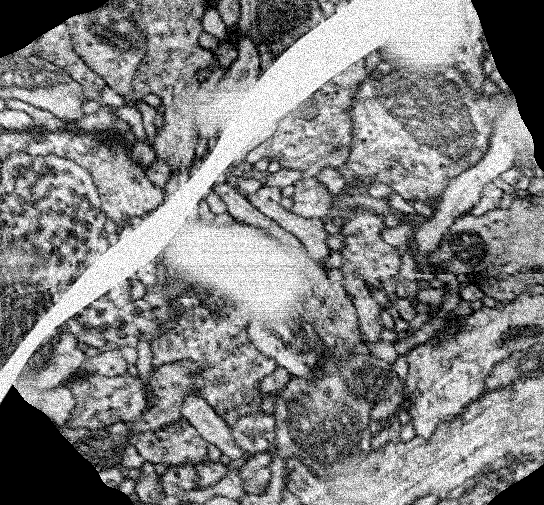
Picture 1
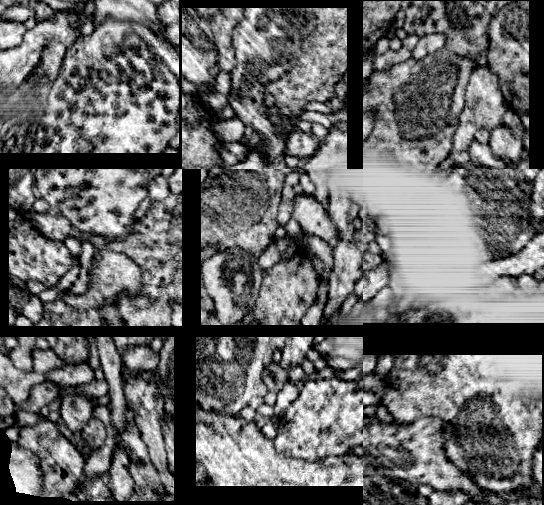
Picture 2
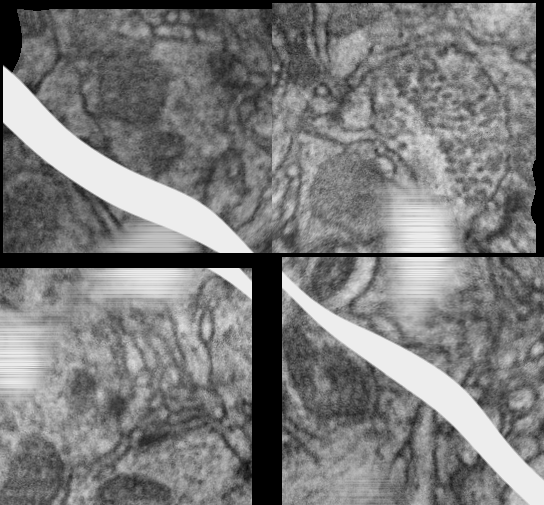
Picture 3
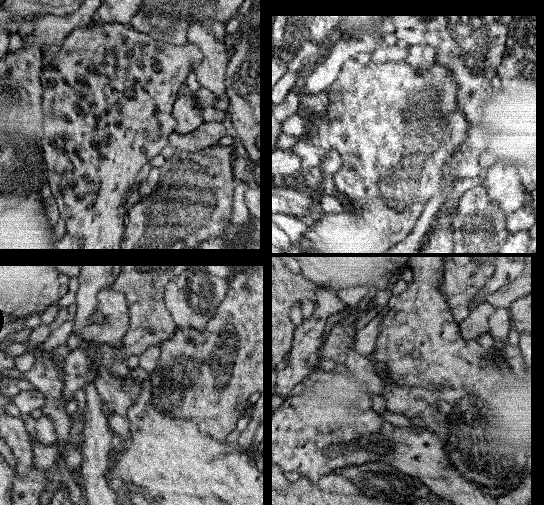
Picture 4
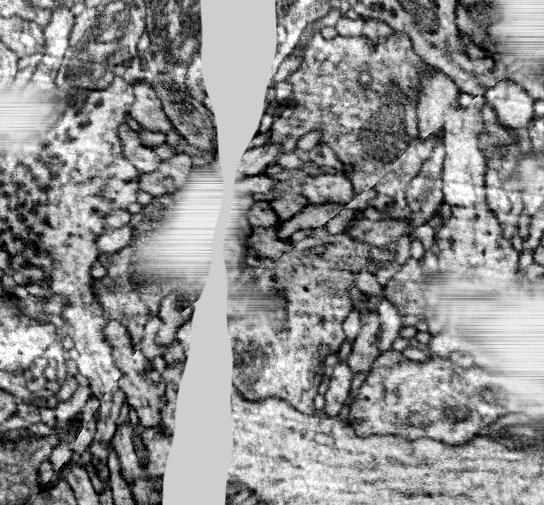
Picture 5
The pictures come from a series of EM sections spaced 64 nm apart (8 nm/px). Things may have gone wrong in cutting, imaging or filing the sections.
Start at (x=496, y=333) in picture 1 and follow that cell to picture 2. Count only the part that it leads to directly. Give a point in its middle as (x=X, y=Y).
(x=327, y=420)

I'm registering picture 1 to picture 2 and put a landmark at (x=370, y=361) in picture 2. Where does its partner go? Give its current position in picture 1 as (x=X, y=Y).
(x=406, y=266)

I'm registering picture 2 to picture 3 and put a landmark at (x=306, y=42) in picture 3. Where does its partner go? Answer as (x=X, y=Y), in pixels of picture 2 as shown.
(x=242, y=68)

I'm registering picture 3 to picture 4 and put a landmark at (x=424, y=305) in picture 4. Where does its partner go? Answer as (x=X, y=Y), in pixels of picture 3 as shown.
(x=69, y=320)

